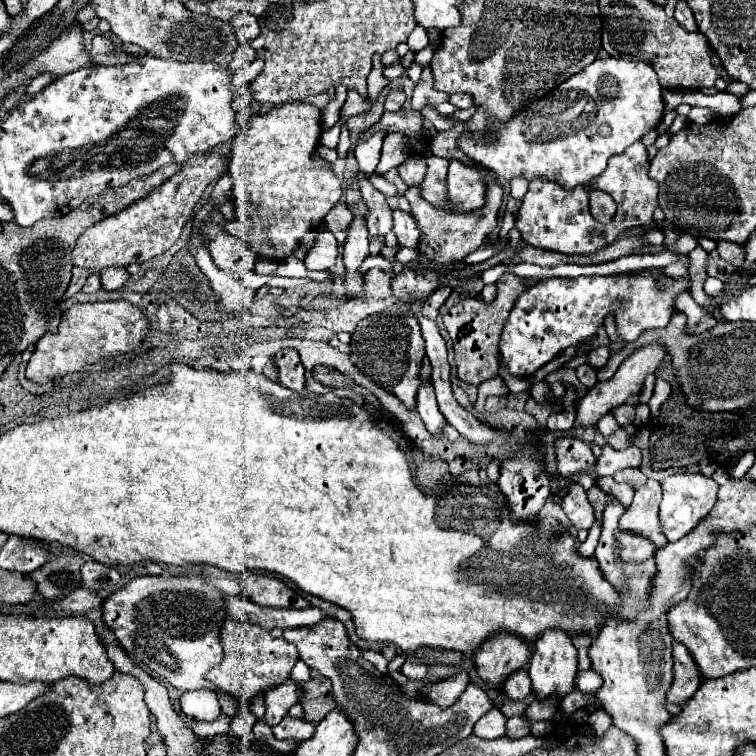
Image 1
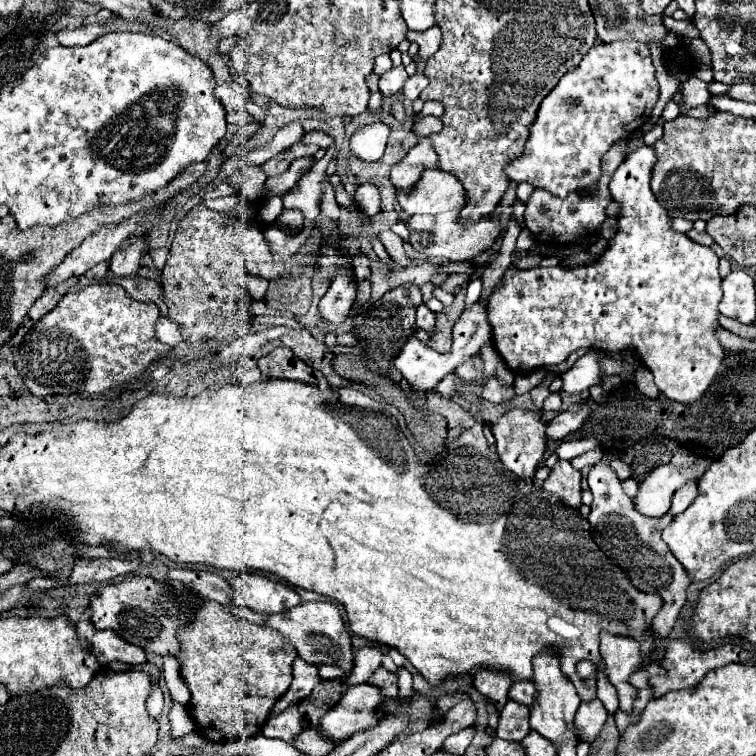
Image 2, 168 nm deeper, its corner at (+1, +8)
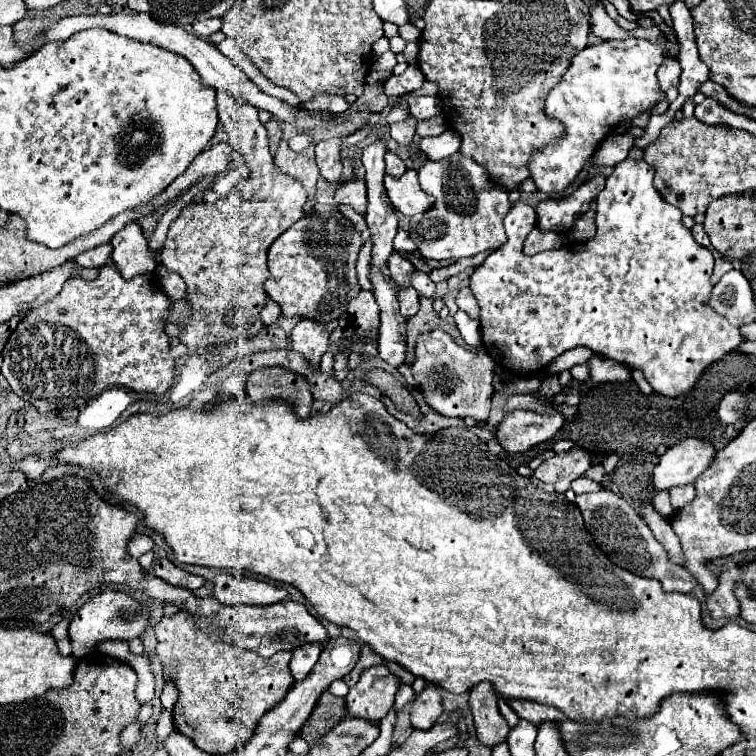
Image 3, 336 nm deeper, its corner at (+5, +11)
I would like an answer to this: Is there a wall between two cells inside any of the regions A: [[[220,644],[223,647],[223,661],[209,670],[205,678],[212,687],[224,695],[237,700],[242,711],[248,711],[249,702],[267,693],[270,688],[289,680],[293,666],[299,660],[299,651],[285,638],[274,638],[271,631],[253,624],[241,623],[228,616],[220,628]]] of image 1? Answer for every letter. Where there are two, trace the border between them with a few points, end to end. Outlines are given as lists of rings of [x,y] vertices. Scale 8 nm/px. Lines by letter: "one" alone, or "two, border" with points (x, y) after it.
A: one

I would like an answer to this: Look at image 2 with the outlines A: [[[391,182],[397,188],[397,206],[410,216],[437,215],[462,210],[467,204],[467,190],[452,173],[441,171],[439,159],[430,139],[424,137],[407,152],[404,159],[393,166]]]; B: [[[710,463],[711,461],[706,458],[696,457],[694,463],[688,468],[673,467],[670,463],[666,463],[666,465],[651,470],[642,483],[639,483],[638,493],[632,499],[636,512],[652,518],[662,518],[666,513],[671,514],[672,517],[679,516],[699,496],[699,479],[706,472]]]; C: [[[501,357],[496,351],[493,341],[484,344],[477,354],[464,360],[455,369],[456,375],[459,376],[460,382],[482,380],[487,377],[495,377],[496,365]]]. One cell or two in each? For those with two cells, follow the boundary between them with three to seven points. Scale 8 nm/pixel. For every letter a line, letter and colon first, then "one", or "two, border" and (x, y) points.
A: two, border (438, 167), (427, 169), (410, 191), (397, 191)
B: two, border (698, 479), (689, 479), (671, 496), (669, 512)
C: two, border (479, 351), (480, 359), (483, 362), (483, 372), (486, 377)

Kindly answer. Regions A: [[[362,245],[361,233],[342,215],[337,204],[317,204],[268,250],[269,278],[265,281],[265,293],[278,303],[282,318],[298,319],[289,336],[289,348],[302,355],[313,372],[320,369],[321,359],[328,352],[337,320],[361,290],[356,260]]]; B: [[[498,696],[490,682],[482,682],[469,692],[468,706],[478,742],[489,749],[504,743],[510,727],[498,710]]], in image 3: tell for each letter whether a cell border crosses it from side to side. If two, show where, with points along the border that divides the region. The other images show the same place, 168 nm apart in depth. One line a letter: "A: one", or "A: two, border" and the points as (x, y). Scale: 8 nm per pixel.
A: two, border (298, 319), (310, 318), (320, 322), (336, 320)
B: one

